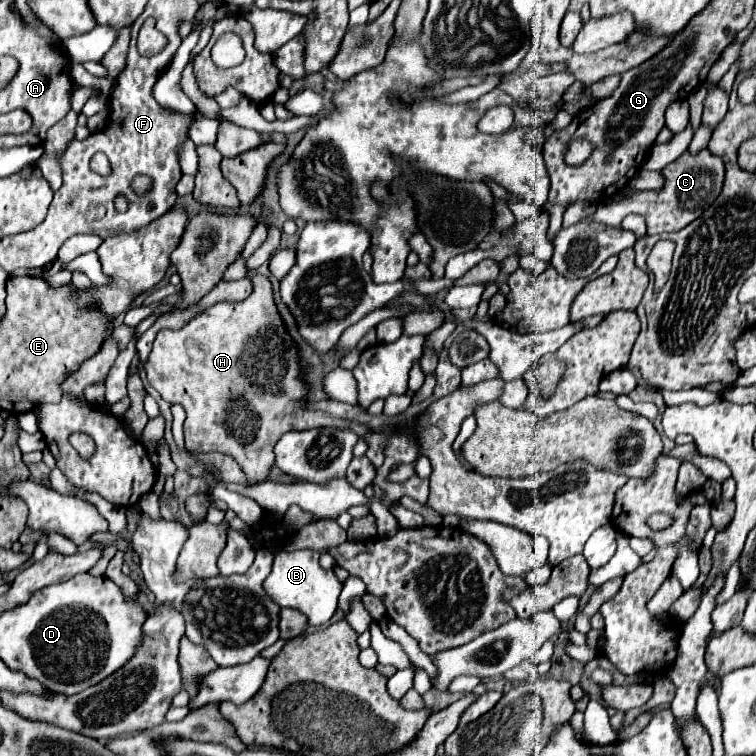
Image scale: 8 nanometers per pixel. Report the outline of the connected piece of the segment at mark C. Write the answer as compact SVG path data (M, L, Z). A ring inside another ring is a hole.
M701 150L697 156L685 152L675 162L663 168L663 176L665 176L665 186L661 190L637 192L633 196L621 196L617 200L605 202L595 210L595 214L587 216L587 220L619 226L627 214L641 214L647 222L647 234L677 232L689 226L693 220L697 220L705 212L705 208L709 208L709 204L713 204L715 198L721 194L725 180L725 164L709 150Z

